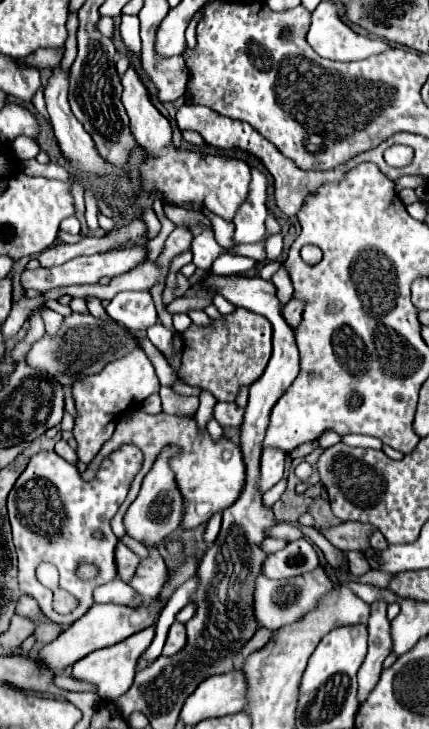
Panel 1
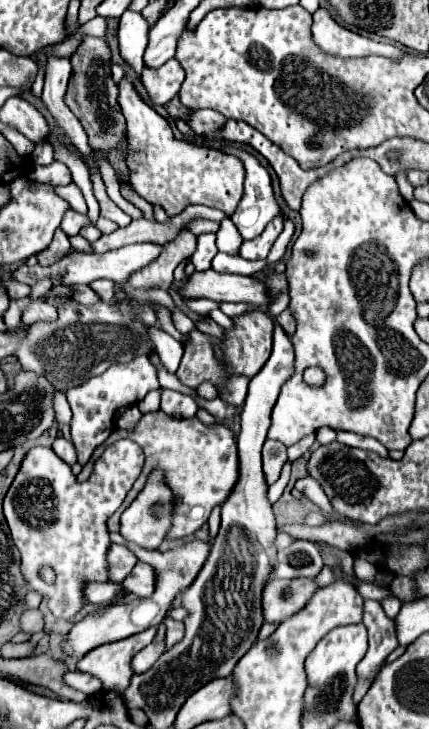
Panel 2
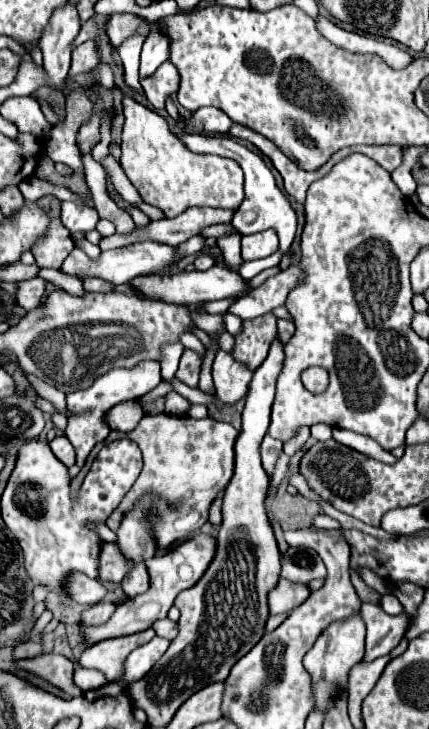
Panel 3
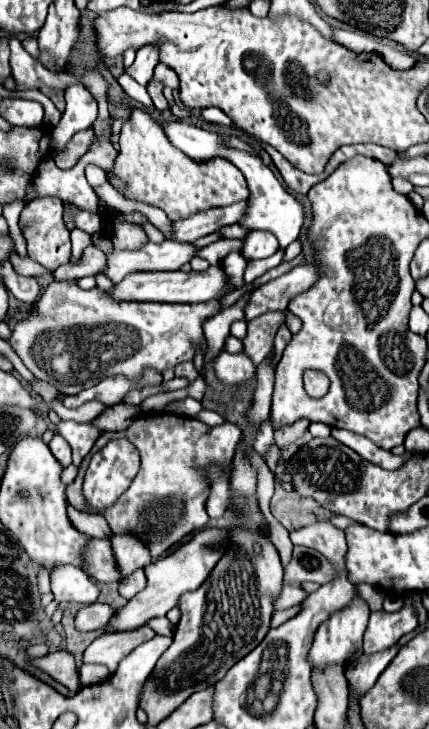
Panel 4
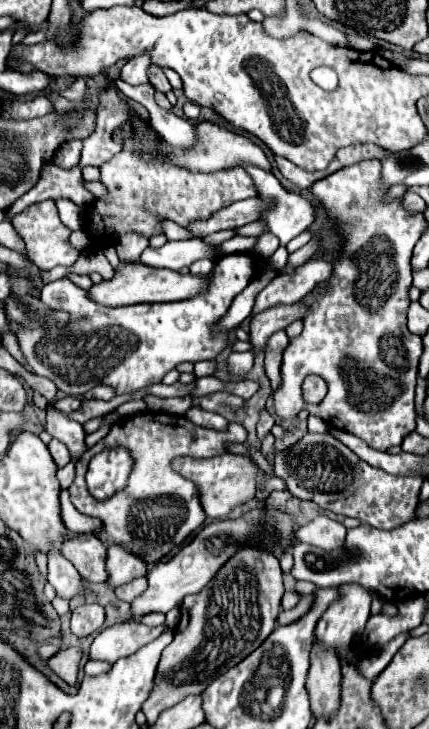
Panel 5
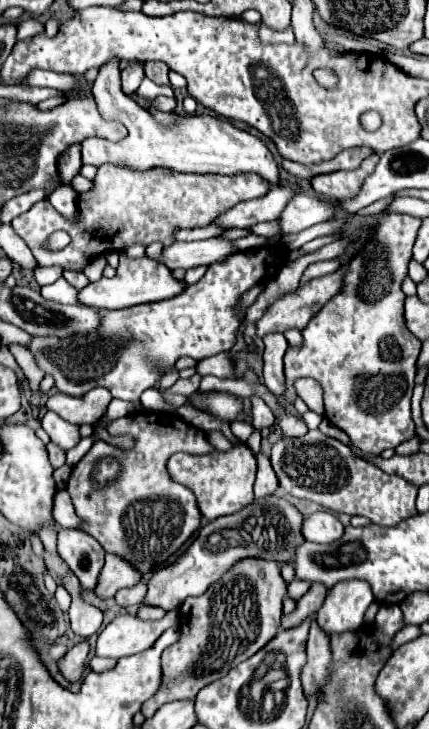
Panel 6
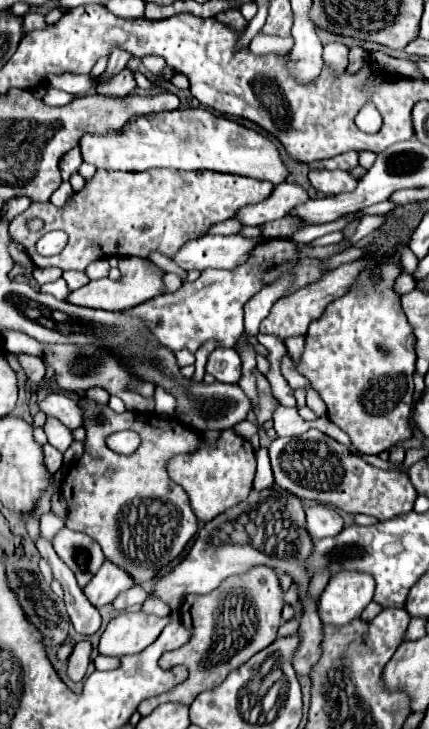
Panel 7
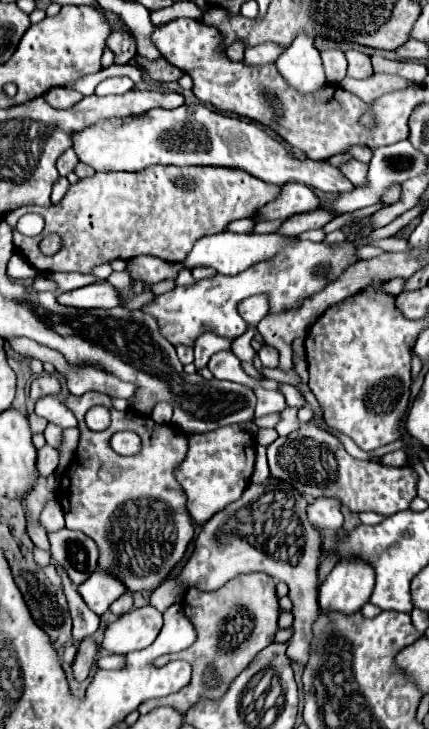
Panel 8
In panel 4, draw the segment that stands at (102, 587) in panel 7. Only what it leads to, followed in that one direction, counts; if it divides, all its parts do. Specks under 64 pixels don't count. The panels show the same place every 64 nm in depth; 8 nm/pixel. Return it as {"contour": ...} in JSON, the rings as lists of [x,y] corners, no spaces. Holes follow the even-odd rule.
{"contour":[[[114,536],[110,542],[120,578],[128,578],[134,570],[146,568],[152,562],[148,548],[144,548],[140,540],[134,540],[134,536]]]}

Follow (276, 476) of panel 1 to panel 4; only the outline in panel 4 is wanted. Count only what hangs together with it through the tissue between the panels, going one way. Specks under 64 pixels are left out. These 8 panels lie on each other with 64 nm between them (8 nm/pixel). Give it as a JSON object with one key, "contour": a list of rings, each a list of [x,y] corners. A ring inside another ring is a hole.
{"contour":[[[268,418],[268,420],[264,420],[264,422],[260,424],[260,430],[258,430],[256,440],[254,440],[254,450],[256,450],[258,454],[264,454],[266,448],[268,448],[270,444],[274,444],[274,436],[272,436],[272,432],[274,432],[274,428],[272,428],[272,420]]]}

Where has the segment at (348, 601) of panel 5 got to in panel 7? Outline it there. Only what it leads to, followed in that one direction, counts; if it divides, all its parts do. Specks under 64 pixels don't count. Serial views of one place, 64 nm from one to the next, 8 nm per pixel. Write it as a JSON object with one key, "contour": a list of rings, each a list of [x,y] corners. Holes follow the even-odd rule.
{"contour":[[[352,570],[338,572],[330,578],[328,586],[320,596],[320,620],[336,626],[348,624],[354,618],[360,618],[362,610],[372,602],[372,594],[374,580],[370,574]]]}

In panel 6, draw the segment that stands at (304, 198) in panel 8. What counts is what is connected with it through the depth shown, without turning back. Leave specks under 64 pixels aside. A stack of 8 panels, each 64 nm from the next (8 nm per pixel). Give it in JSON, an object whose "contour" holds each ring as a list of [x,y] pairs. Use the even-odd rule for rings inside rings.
{"contour":[[[278,186],[278,188],[272,188],[262,198],[236,204],[236,208],[230,208],[228,212],[224,212],[224,216],[220,216],[220,220],[216,222],[226,228],[250,228],[258,222],[276,220],[294,196],[296,196],[294,188]]]}

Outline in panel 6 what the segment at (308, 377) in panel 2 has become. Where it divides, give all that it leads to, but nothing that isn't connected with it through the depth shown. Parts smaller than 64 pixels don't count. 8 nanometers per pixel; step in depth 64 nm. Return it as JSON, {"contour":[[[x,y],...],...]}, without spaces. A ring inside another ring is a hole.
{"contour":[[[298,378],[294,384],[298,396],[306,402],[306,406],[310,410],[314,410],[316,414],[324,414],[324,404],[322,404],[322,388],[316,380],[312,378]]]}

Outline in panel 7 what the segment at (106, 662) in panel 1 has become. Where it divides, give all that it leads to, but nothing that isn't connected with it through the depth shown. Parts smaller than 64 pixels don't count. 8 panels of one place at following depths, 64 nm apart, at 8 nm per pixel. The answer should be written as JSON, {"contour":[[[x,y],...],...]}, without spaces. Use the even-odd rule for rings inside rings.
{"contour":[[[124,612],[110,620],[103,632],[98,651],[105,656],[138,654],[150,646],[166,626],[168,618],[146,612]]]}

